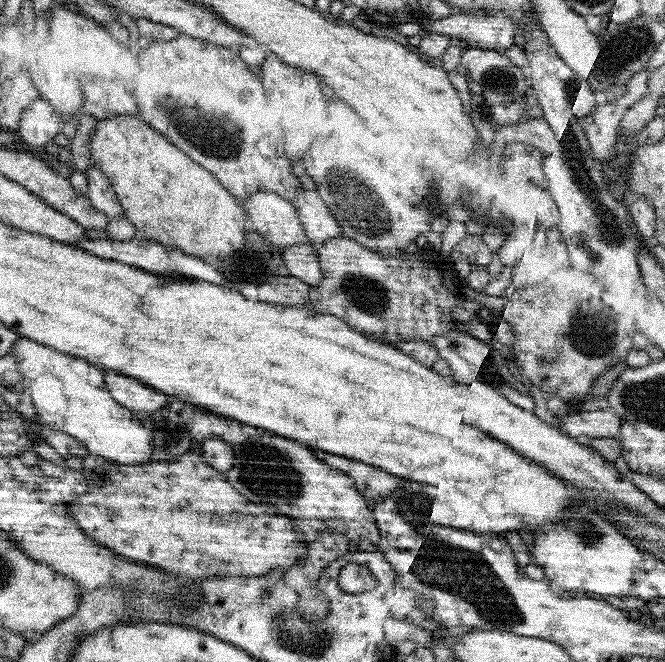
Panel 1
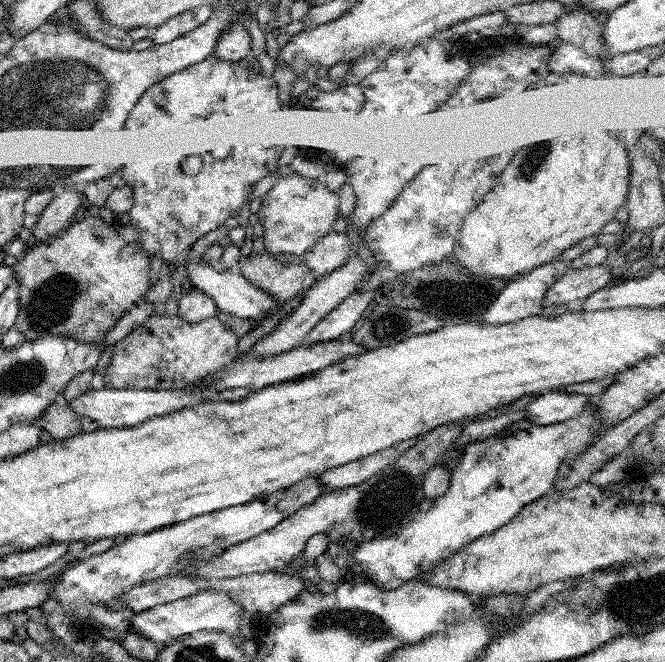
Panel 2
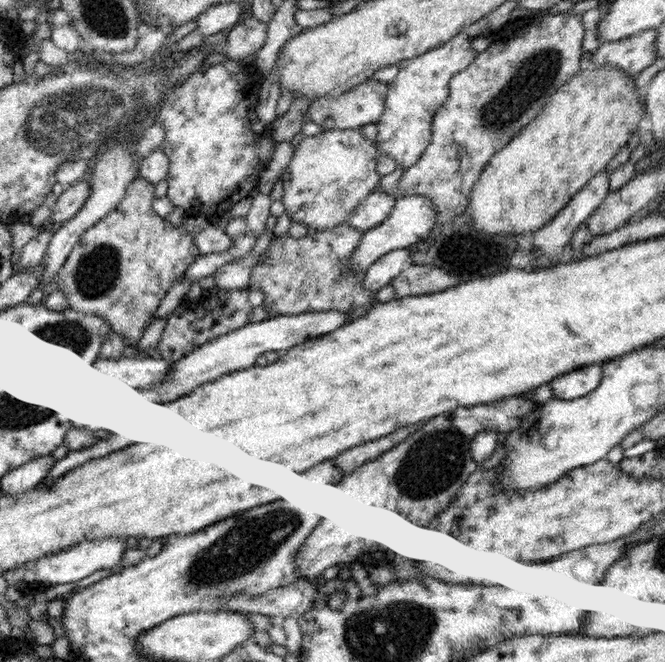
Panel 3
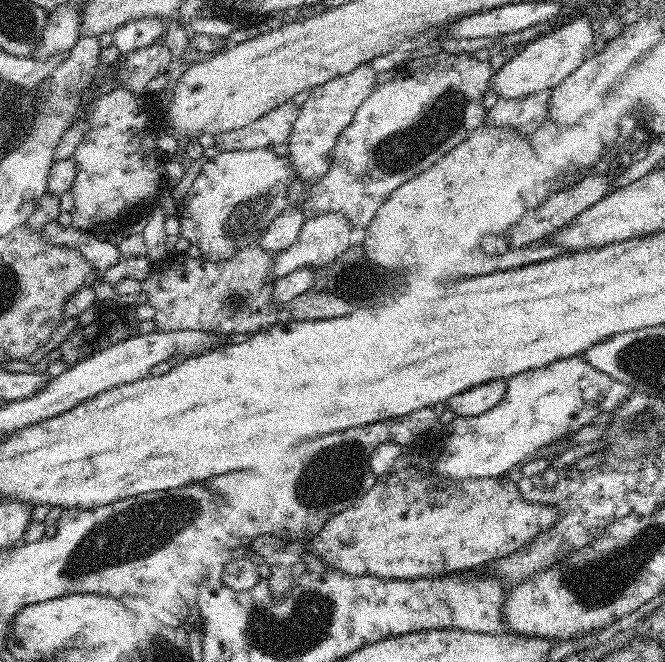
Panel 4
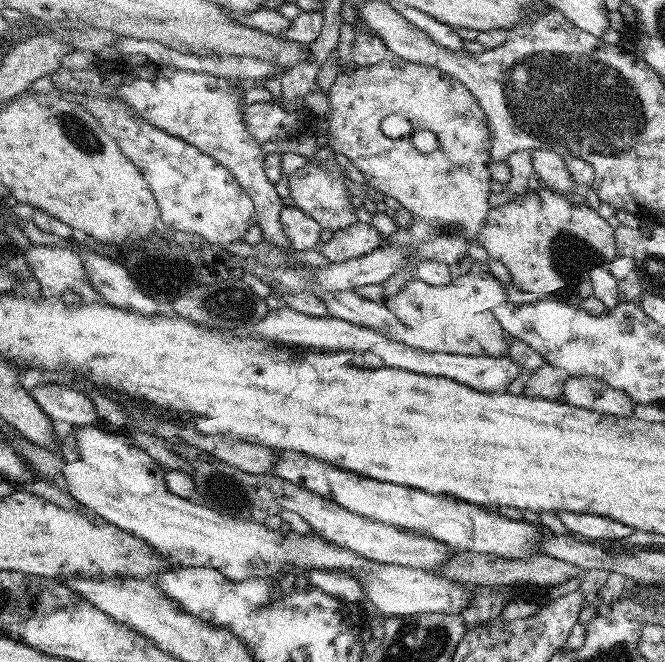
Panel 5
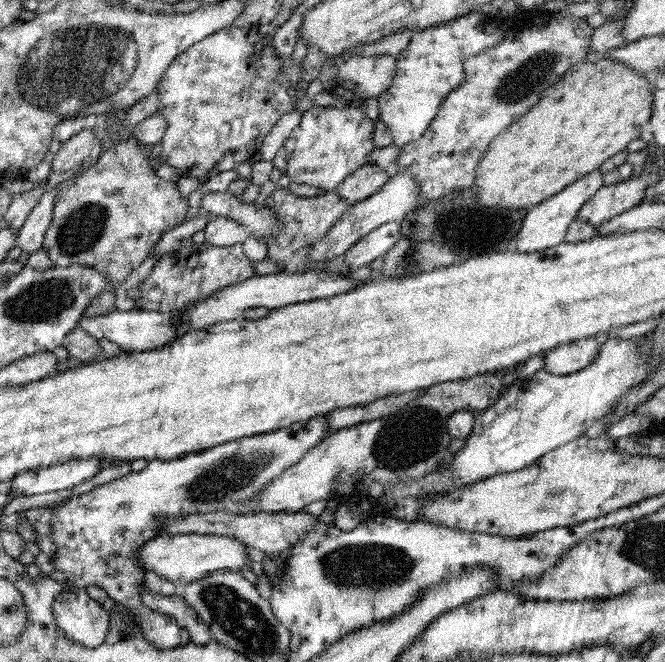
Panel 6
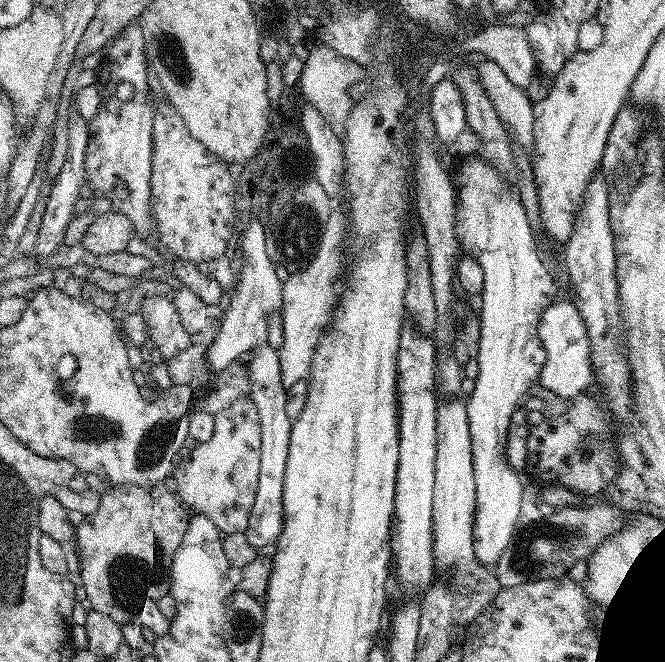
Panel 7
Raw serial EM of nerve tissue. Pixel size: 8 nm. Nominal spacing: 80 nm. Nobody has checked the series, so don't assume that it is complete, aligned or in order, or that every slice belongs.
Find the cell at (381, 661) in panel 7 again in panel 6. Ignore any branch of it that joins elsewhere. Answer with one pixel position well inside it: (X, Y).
(61, 477)

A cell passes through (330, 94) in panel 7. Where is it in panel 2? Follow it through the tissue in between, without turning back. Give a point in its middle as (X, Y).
(580, 283)

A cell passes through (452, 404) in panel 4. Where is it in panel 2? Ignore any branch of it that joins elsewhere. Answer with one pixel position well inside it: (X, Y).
(551, 408)

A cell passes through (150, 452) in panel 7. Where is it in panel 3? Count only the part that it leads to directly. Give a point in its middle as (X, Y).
(217, 146)

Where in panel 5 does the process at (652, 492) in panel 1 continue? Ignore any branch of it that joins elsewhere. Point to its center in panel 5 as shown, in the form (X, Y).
(588, 393)

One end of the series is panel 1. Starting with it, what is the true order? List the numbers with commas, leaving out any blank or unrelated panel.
1, 4, 3, 6, 2, 5, 7

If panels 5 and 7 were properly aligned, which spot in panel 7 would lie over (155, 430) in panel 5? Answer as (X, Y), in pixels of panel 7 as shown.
(441, 211)

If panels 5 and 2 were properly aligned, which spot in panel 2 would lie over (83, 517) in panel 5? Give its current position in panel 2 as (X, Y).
(531, 515)

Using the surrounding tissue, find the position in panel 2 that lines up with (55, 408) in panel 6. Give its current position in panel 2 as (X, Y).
(33, 485)

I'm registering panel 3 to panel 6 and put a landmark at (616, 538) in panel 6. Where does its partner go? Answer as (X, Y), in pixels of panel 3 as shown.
(645, 552)

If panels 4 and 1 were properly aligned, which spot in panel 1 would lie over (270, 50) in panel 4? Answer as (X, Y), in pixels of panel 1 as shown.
(362, 47)

